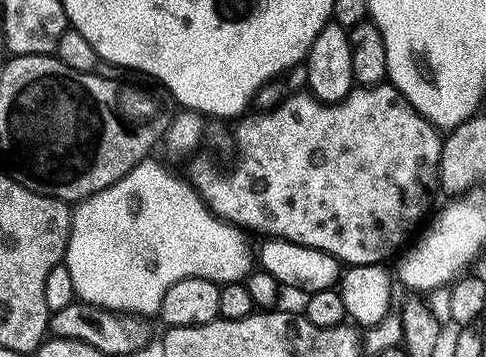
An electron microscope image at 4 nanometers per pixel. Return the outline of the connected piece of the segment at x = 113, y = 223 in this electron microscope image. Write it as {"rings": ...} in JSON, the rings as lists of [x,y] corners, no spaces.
{"rings":[[[148,157],[142,163],[138,163],[121,181],[109,185],[109,189],[101,189],[93,197],[84,199],[71,213],[71,236],[67,242],[67,253],[65,265],[69,269],[69,277],[73,277],[73,289],[76,296],[84,303],[92,303],[95,307],[104,307],[110,311],[121,311],[124,315],[137,315],[140,317],[158,316],[161,301],[165,301],[165,293],[169,293],[172,285],[177,285],[177,281],[185,281],[185,277],[201,277],[217,284],[238,283],[247,278],[253,270],[253,247],[247,244],[248,236],[233,223],[226,223],[223,219],[218,219],[209,208],[203,204],[203,198],[195,192],[186,178],[178,179],[175,175],[170,175],[159,163],[154,163],[154,158]]]}

